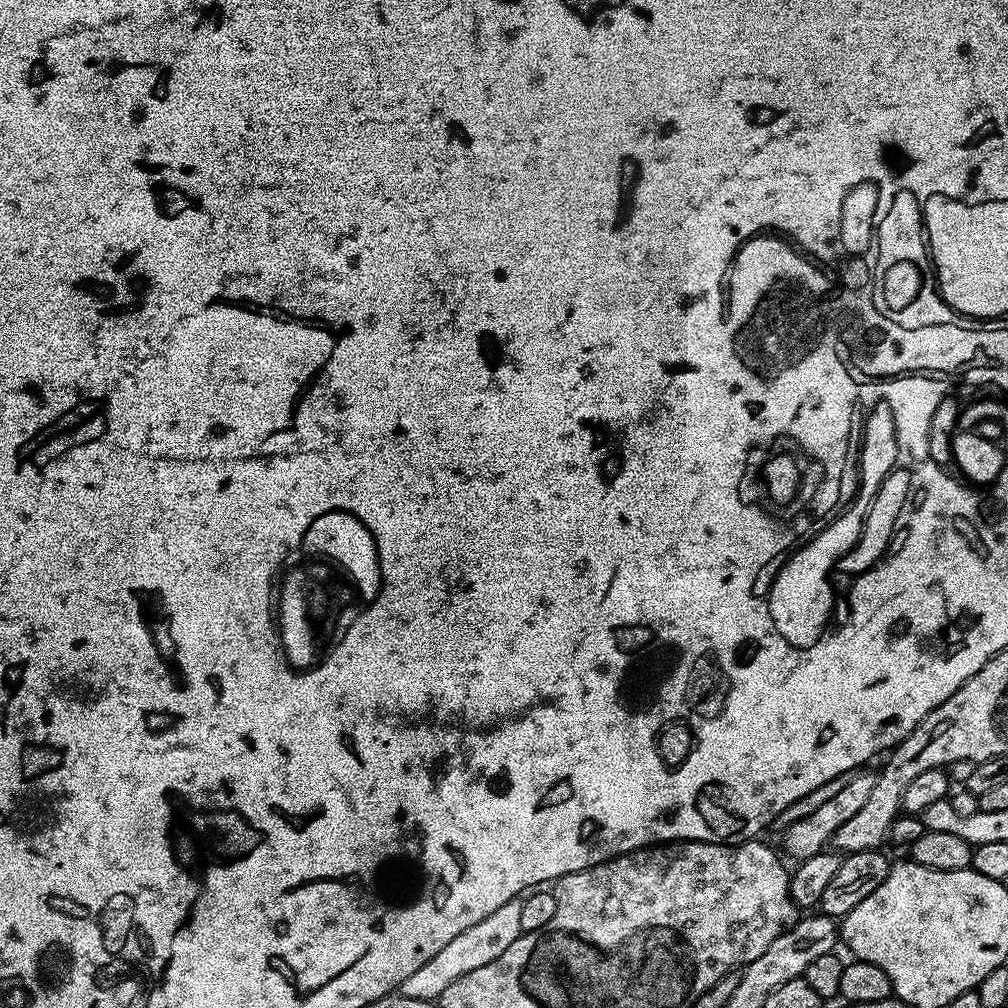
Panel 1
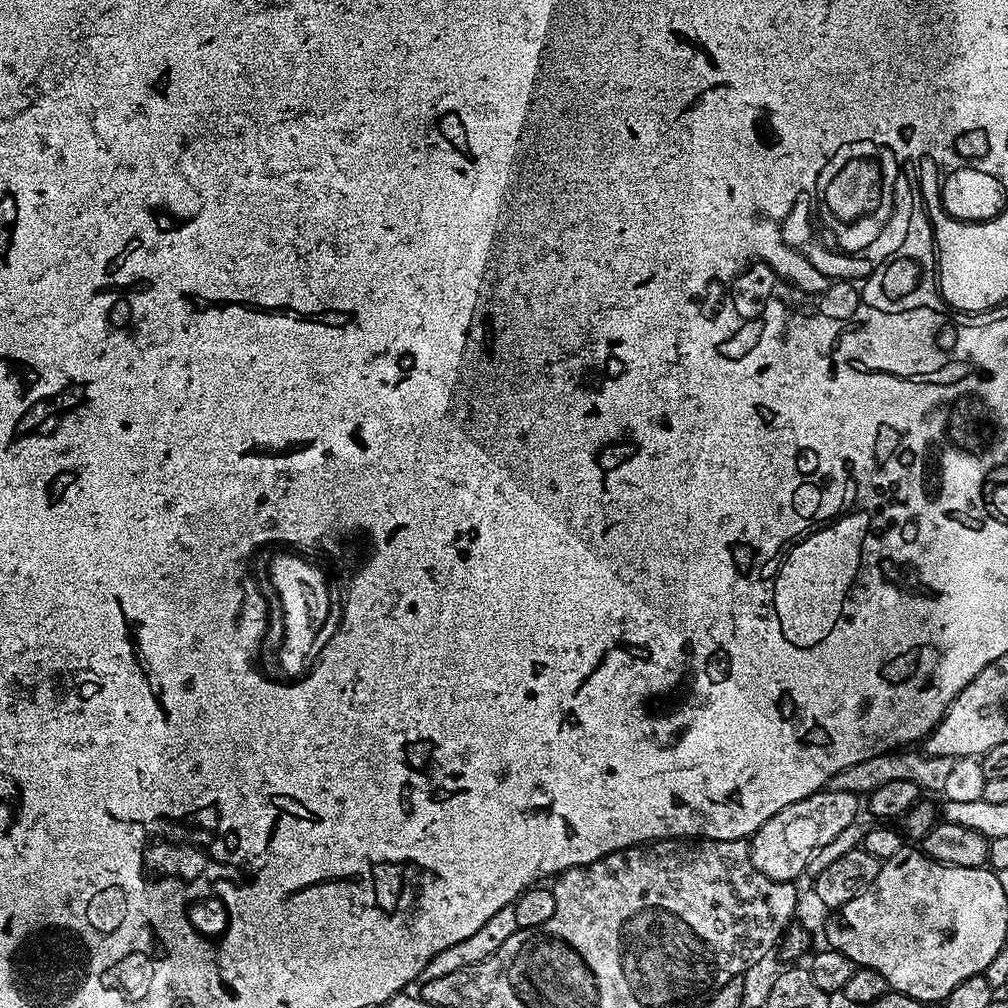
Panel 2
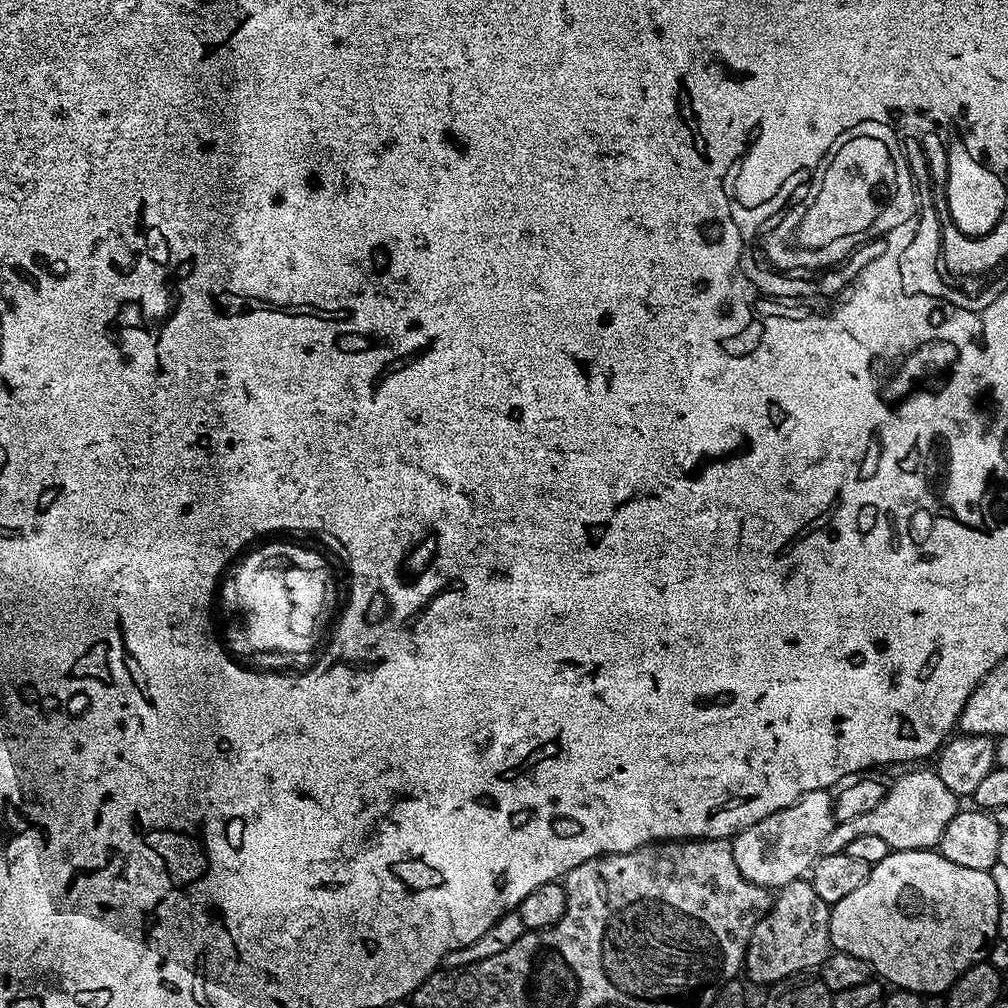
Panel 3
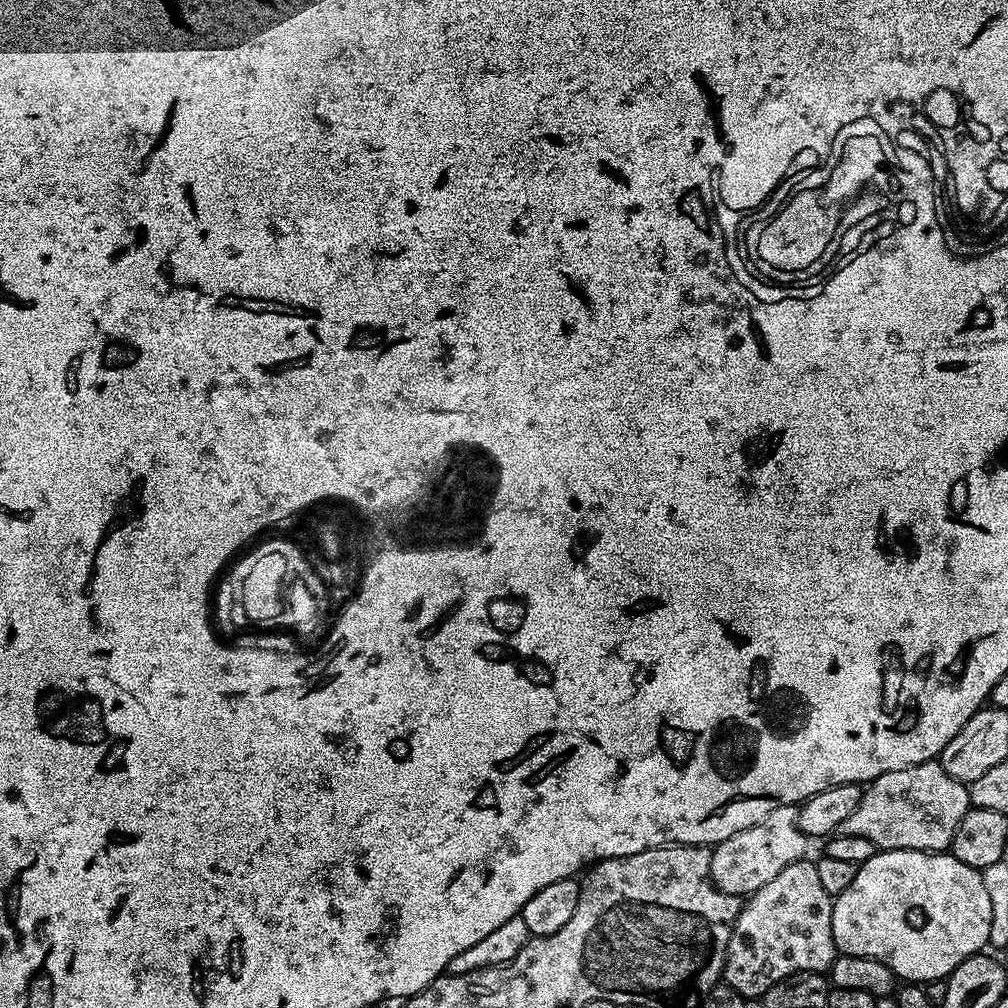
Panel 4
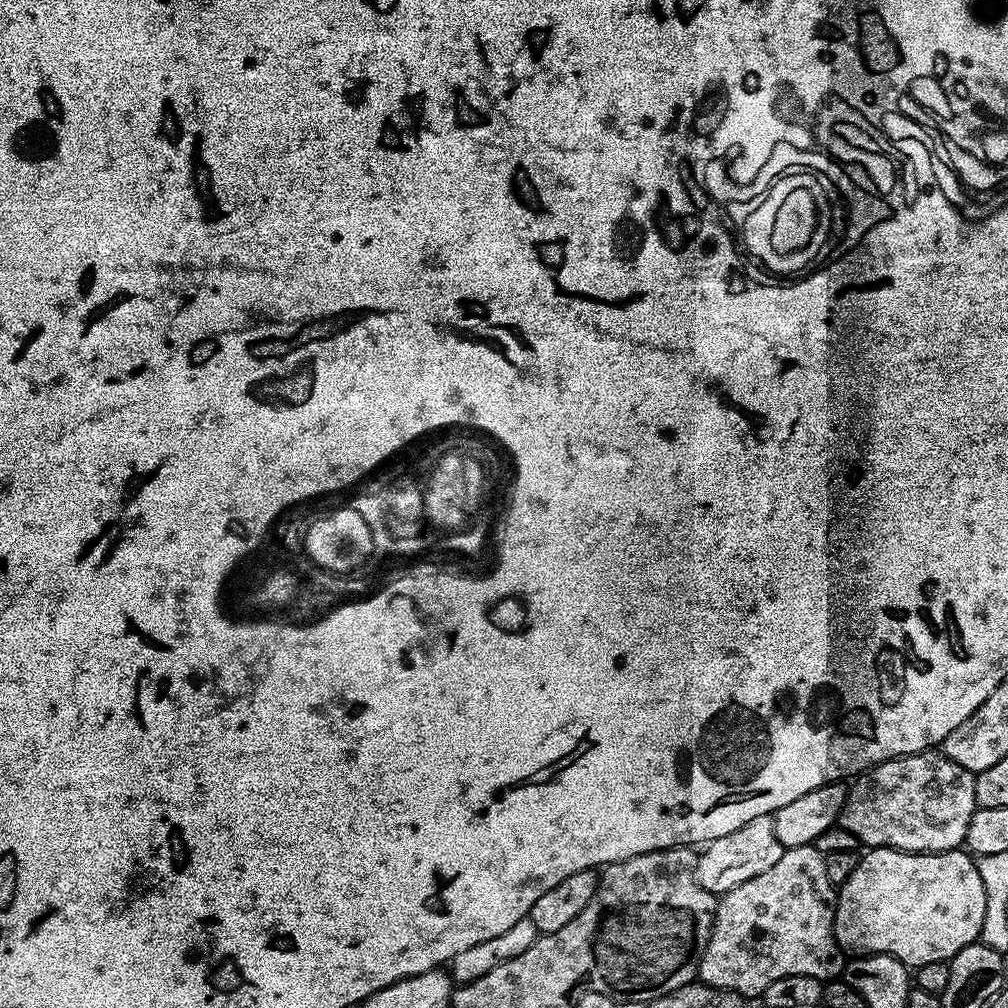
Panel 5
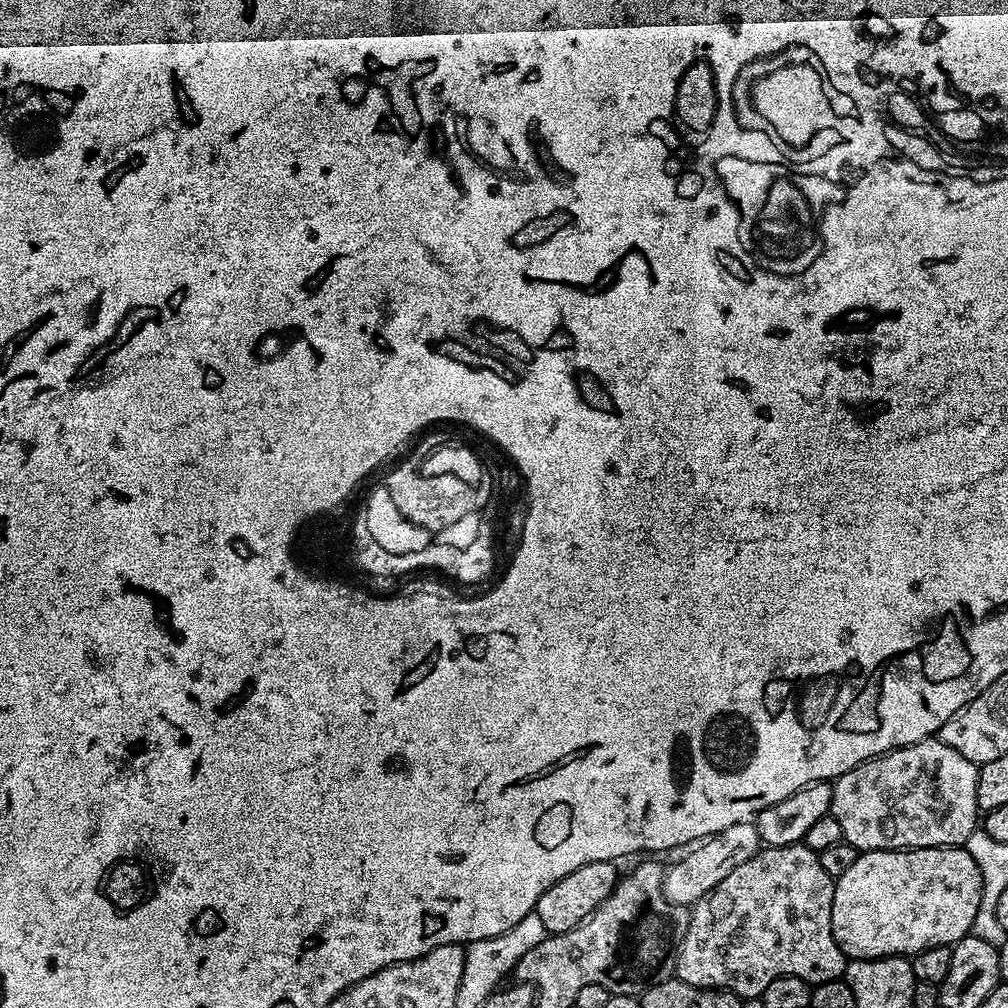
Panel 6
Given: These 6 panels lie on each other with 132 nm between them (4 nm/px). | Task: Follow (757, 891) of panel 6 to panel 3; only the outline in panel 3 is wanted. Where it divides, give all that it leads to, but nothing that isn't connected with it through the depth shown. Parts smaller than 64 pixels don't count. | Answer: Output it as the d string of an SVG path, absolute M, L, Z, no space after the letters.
M811 879L790 882L775 893L772 909L754 926L754 934L744 955L743 971L756 984L767 986L788 976L819 969L833 951L828 914L830 905L818 898Z

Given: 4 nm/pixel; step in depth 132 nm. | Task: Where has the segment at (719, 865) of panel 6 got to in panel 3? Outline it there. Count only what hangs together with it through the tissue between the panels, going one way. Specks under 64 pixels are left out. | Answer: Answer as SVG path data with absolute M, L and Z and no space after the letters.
M820 789L806 792L804 796L801 796L790 806L762 818L762 822L754 822L754 826L746 826L746 830L742 830L737 836L731 837L734 866L738 866L742 878L769 890L785 888L790 882L801 879L816 863L826 834L830 834L830 830L837 823L836 815L832 809L833 803L834 796L831 791Z

